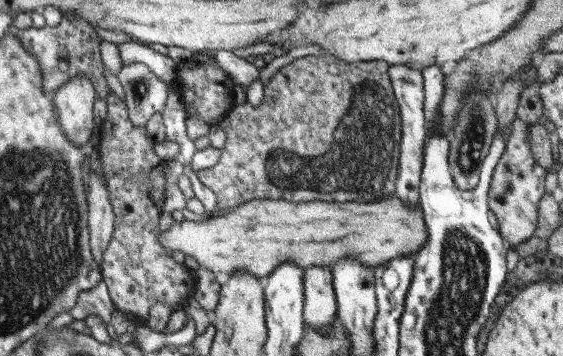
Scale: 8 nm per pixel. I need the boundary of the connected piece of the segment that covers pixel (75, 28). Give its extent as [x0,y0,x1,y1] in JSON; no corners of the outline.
[20,16,109,98]

